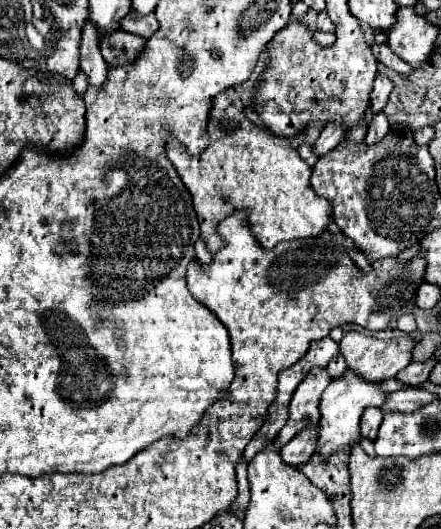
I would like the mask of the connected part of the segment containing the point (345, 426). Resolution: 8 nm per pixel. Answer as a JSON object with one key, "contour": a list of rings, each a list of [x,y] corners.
{"contour":[[[345,371],[345,375],[341,379],[337,379],[335,383],[329,383],[329,387],[323,391],[323,397],[319,403],[321,421],[319,421],[319,439],[317,439],[315,453],[321,459],[327,459],[327,457],[339,453],[343,447],[359,443],[361,441],[359,419],[363,415],[363,409],[383,405],[385,397],[387,397],[387,393],[383,393],[377,383],[369,383],[369,381],[365,383],[365,379],[361,379],[357,373],[351,373],[351,371]]]}

